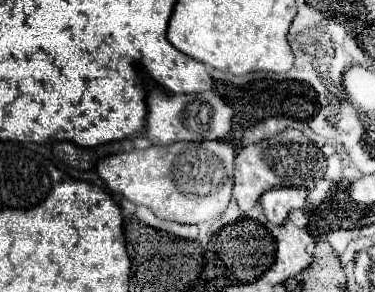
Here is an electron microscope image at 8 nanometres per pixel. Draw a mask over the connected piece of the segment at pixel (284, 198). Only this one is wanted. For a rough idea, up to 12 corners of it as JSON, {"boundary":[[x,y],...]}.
{"boundary":[[274,188],[260,206],[274,226],[292,210],[308,212],[304,188]]}

